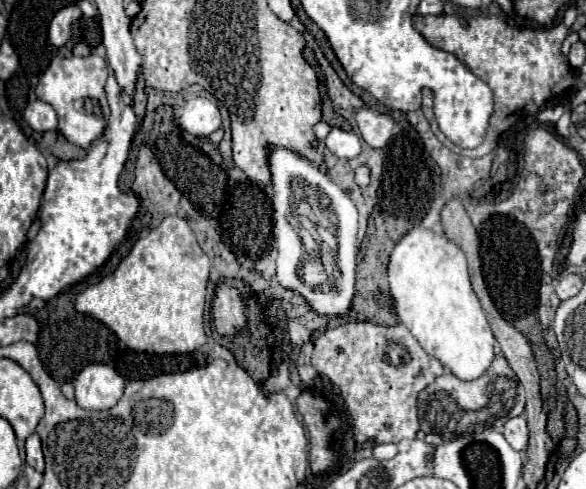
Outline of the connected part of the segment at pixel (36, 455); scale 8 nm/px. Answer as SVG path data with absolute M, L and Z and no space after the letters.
M34 433L26 439L26 463L30 467L34 467L36 471L44 471L44 457L42 457L42 444L41 439Z

